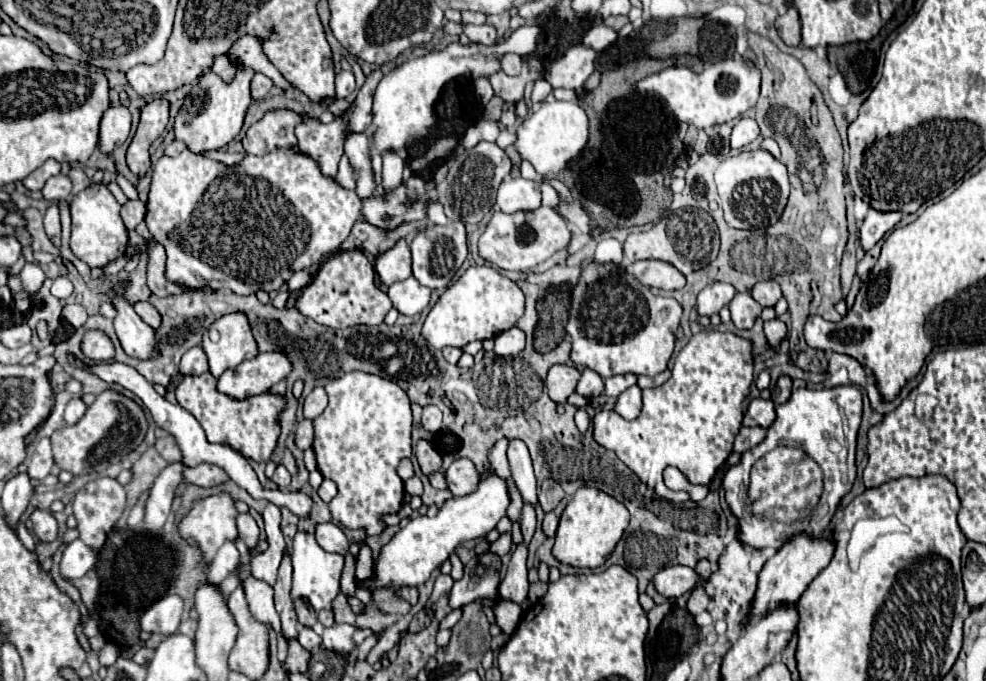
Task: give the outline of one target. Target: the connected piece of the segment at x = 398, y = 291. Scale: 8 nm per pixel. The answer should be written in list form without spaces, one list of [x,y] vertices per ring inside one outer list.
[[[413,276],[401,282],[395,282],[389,286],[389,298],[393,302],[393,306],[405,314],[405,316],[415,316],[419,314],[427,304],[429,304],[429,296],[431,290],[423,284],[419,284]]]

